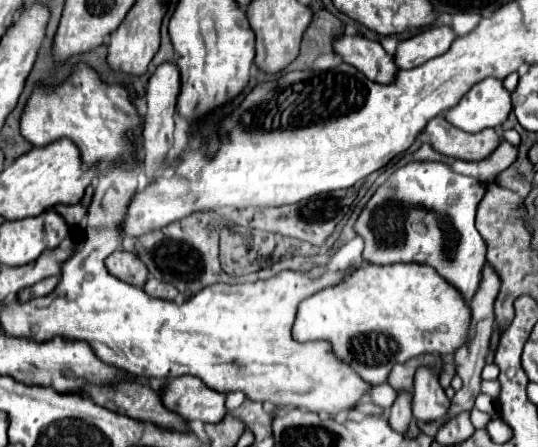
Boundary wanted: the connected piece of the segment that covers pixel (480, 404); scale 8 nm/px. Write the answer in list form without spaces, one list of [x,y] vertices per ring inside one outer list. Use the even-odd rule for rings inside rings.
[[[480,394],[476,398],[476,408],[482,410],[482,412],[486,412],[486,414],[490,414],[492,418],[498,416],[498,404],[496,404],[496,400],[490,398],[490,396],[486,396],[486,394]]]

